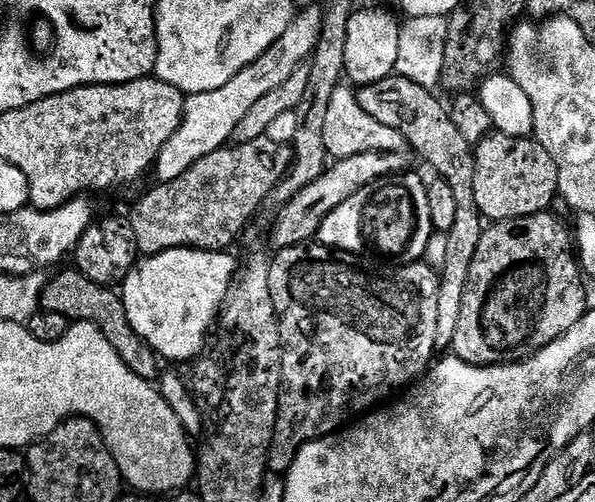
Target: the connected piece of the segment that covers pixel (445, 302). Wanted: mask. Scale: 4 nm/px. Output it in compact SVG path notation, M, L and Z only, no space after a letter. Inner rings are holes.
M399 76L378 80L372 86L361 86L354 94L362 112L366 112L366 116L374 116L378 124L386 124L386 128L394 128L394 132L402 135L405 143L409 147L413 146L424 157L425 164L436 170L432 172L448 181L454 192L454 200L458 200L454 228L450 228L446 240L446 256L442 263L444 271L438 274L434 299L436 348L437 351L448 352L452 348L454 332L458 329L458 316L462 313L462 296L466 296L466 280L470 280L470 264L474 264L474 252L478 252L478 240L482 240L486 222L474 196L474 146L458 132L458 127L449 114L449 107L445 104L443 106L436 96L426 88Z

